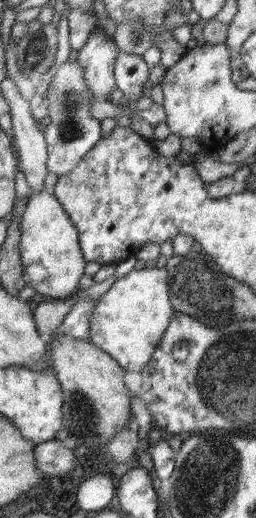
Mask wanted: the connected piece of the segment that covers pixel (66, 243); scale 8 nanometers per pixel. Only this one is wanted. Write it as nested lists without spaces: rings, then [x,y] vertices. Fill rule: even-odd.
[[[44,190],[30,194],[26,210],[20,223],[21,241],[20,257],[24,268],[32,264],[40,264],[48,272],[42,282],[32,281],[30,274],[24,272],[26,287],[38,294],[66,300],[78,291],[78,282],[84,277],[86,260],[83,258],[77,228],[72,224],[60,201]]]

